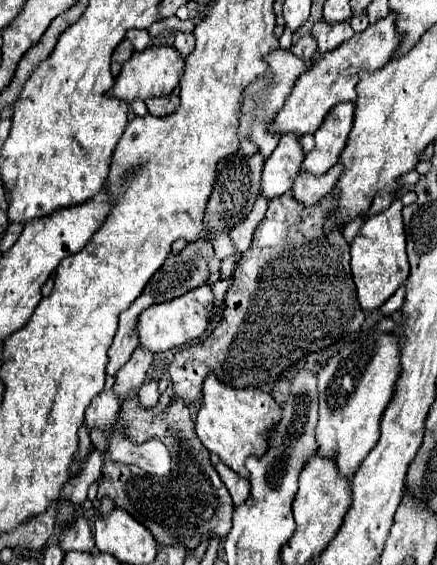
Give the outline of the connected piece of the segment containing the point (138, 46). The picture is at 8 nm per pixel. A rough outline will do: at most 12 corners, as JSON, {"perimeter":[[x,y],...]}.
{"perimeter":[[129,30],[127,40],[137,52],[151,44],[147,30]]}

